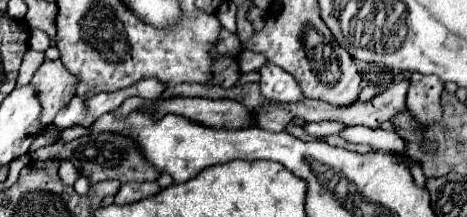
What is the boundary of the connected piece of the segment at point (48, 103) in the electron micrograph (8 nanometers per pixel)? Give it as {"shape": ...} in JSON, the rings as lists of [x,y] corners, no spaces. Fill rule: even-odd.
{"shape":[[[45,59],[29,83],[35,87],[37,99],[41,103],[39,117],[41,127],[51,125],[57,111],[67,107],[69,101],[75,97],[77,81],[69,75],[69,71],[65,71],[59,59],[57,61]]]}

